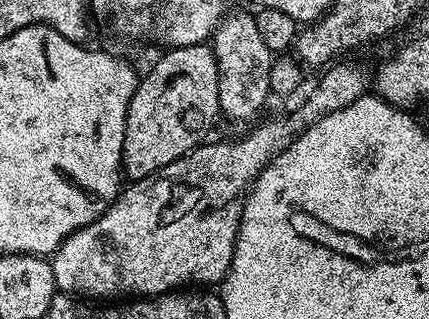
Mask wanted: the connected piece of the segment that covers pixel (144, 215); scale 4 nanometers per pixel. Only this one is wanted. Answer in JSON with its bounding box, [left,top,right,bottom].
[51,59,371,299]

